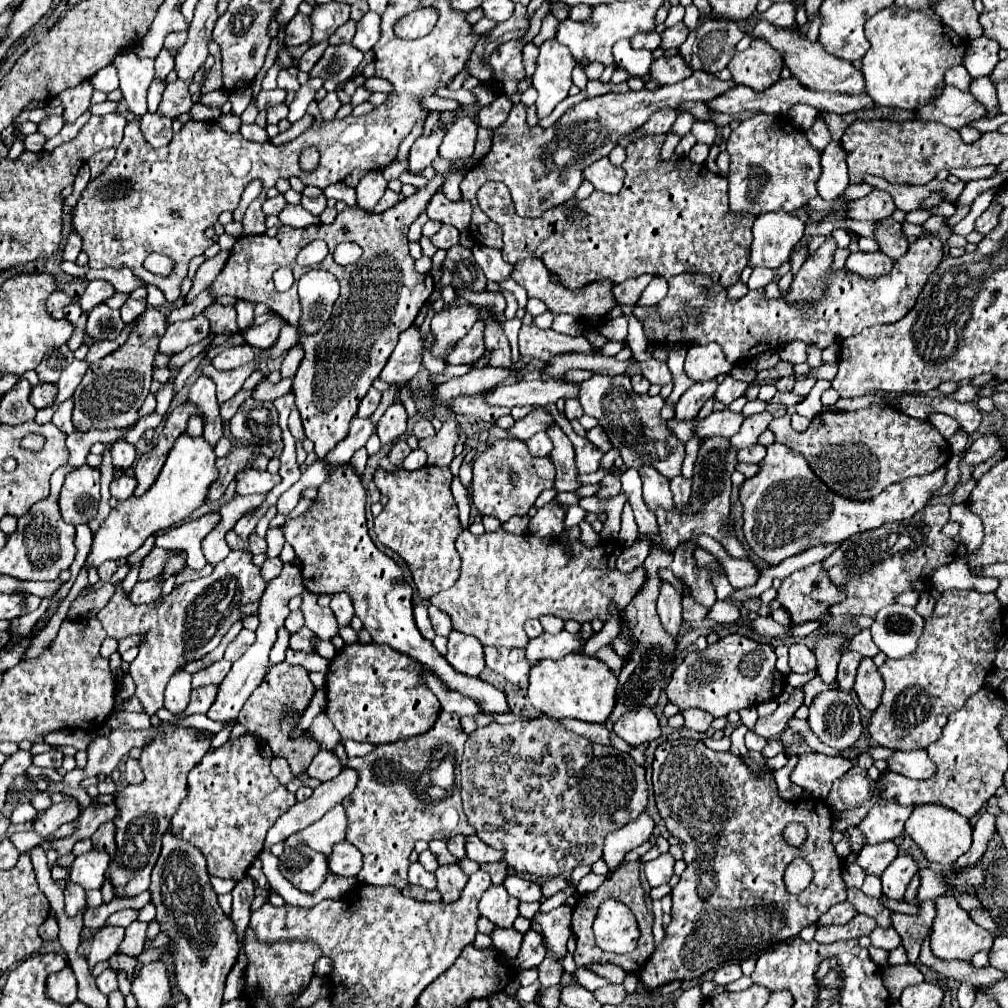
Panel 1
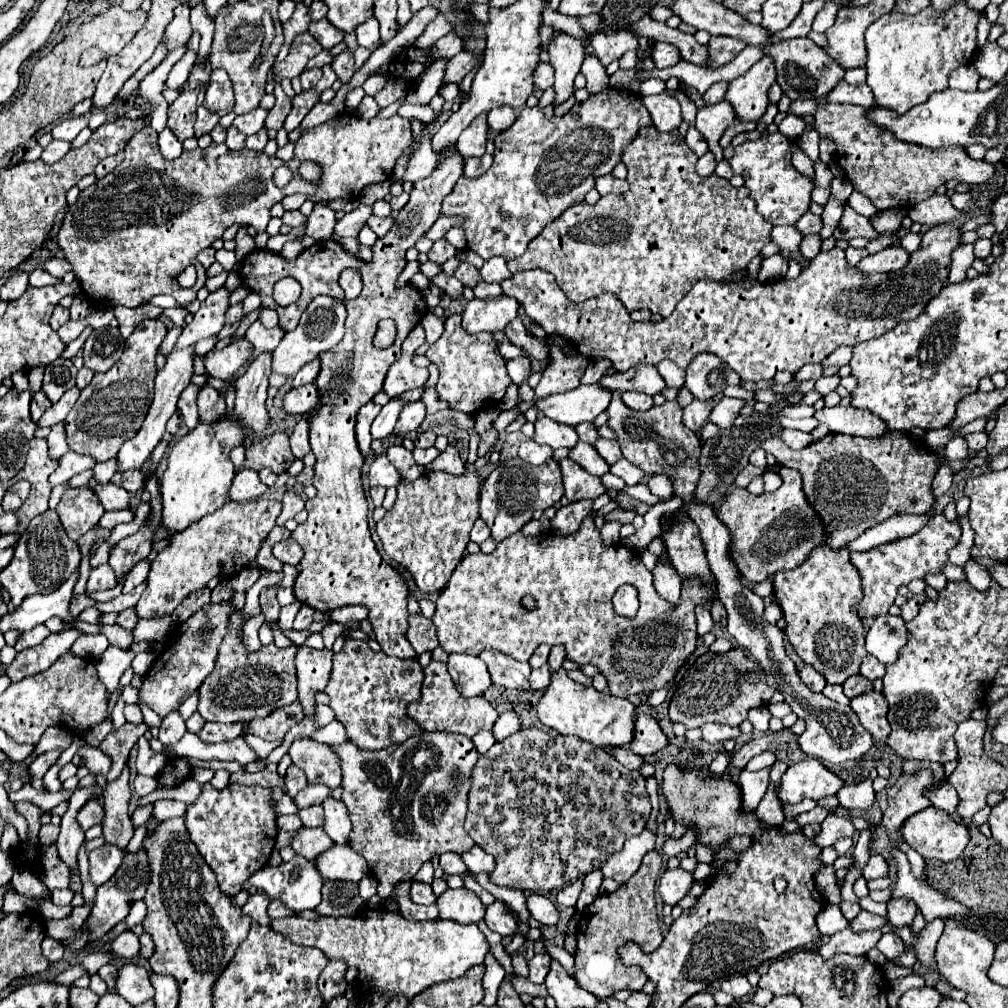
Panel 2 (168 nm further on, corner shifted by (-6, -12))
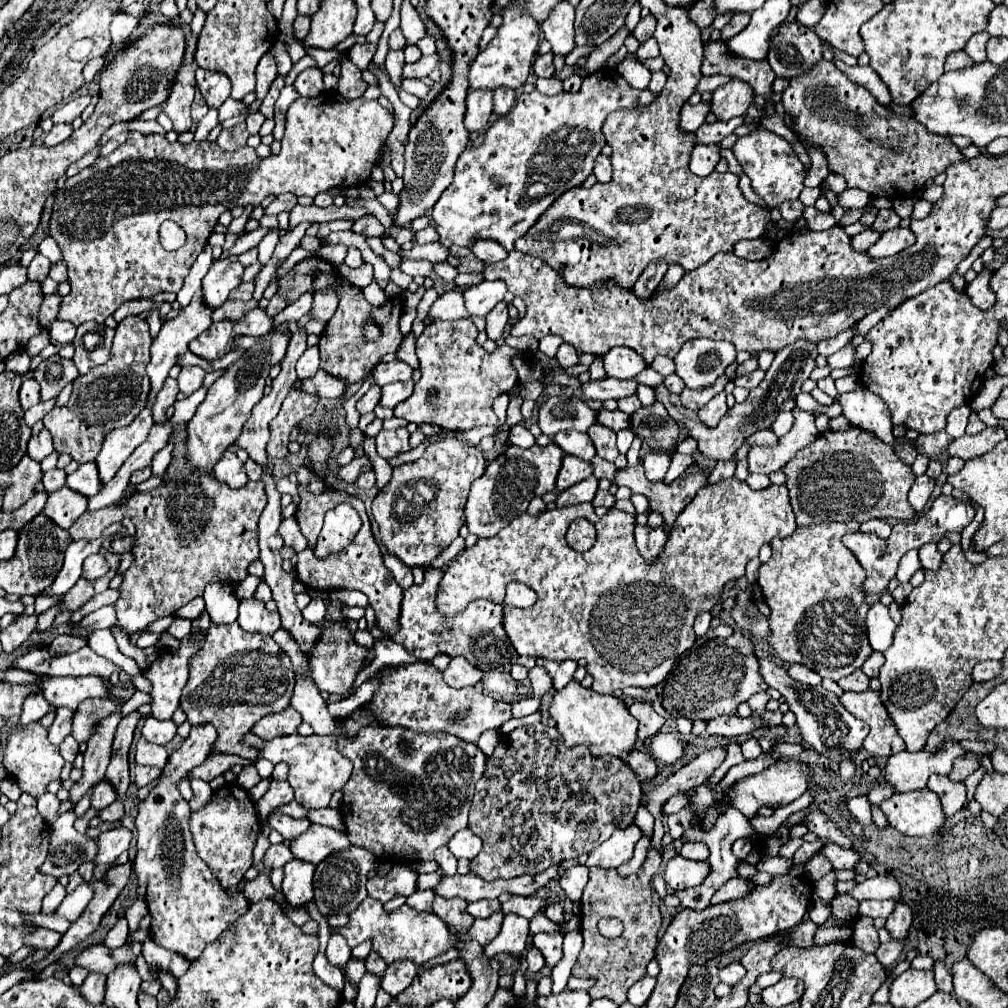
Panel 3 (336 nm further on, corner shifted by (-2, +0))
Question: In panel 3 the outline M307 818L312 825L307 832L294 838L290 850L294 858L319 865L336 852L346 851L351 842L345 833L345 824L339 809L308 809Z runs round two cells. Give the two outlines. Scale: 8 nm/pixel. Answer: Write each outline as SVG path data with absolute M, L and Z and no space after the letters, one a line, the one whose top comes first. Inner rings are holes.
M325 808L308 809L307 818L317 825L329 826L340 831L345 831L345 824L339 809Z
M312 823L309 830L291 842L290 850L294 858L319 865L336 852L346 851L351 842L345 831Z

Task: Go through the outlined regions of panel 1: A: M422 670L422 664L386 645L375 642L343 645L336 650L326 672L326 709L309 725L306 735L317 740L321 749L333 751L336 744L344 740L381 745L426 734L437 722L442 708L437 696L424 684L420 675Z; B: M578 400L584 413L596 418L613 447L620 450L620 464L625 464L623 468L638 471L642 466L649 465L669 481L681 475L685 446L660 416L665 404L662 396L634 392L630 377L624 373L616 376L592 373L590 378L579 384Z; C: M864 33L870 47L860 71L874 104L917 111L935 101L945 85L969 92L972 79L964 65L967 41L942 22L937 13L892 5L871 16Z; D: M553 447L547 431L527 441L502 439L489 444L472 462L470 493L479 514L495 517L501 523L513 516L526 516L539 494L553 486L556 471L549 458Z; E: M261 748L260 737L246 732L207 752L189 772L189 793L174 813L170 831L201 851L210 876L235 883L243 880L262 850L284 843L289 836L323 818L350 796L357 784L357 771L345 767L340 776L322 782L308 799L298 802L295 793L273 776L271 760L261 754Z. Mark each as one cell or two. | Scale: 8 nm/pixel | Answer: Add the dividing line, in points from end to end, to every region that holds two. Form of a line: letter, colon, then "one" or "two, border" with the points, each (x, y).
A: two, border (324, 710), (324, 713), (332, 721), (341, 740)
B: one
C: two, border (963, 64), (954, 65), (943, 76), (945, 84)
D: two, border (526, 441), (526, 446), (533, 455), (548, 457)
E: two, border (297, 802), (289, 807), (268, 828), (263, 840), (264, 849)

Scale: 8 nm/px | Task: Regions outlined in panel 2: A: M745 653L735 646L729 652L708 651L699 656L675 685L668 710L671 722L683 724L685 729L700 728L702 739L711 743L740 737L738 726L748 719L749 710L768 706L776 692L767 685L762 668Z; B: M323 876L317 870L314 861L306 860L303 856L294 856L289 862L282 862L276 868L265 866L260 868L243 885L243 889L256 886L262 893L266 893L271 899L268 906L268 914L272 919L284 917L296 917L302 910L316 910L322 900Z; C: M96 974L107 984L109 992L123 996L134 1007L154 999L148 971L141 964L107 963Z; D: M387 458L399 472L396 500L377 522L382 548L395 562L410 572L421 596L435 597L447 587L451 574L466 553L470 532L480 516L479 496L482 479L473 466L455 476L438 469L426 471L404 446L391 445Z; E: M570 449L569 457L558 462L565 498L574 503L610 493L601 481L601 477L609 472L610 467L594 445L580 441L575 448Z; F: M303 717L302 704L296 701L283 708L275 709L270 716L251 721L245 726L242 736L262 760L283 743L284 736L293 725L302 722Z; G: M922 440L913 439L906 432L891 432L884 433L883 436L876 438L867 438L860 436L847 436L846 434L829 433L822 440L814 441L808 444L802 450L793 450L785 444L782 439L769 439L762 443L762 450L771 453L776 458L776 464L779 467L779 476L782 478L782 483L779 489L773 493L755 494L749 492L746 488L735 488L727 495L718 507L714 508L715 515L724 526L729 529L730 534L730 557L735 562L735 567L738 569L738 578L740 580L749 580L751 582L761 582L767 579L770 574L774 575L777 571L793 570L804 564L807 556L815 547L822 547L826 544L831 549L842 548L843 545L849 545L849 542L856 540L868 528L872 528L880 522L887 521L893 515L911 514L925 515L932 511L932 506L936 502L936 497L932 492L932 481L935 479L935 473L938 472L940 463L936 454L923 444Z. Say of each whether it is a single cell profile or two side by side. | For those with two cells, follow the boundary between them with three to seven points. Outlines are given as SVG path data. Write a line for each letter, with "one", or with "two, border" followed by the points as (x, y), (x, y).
A: two, border (737, 727), (707, 722), (700, 729)
B: two, border (271, 899), (277, 898), (281, 900), (296, 912)
C: two, border (117, 964), (114, 984), (117, 993)
D: two, border (425, 470), (417, 479), (400, 483)
E: two, border (567, 458), (575, 461), (592, 475), (600, 477)
F: two, border (245, 732), (252, 733), (266, 740), (282, 739)
G: two, border (779, 467), (792, 467), (800, 474), (802, 492), (824, 526), (825, 543)

